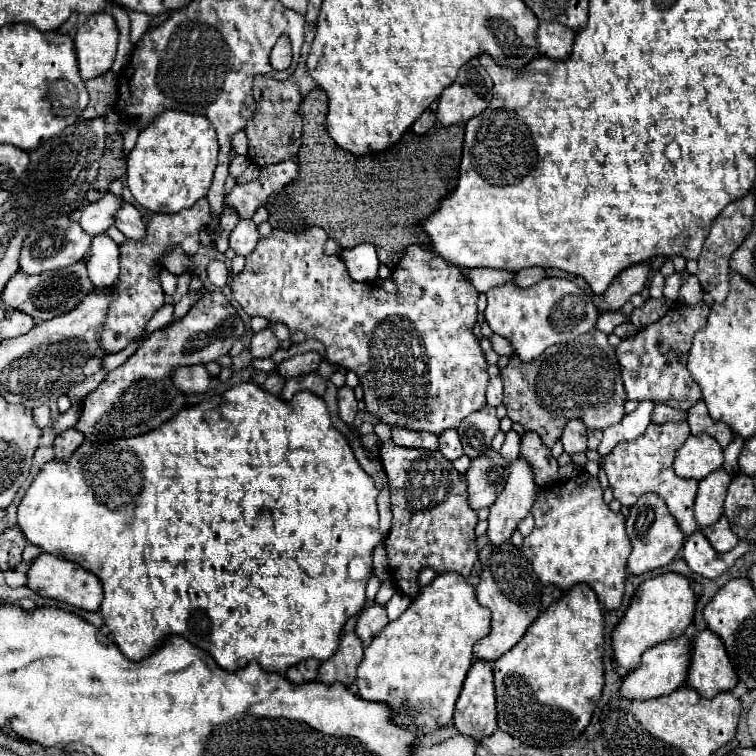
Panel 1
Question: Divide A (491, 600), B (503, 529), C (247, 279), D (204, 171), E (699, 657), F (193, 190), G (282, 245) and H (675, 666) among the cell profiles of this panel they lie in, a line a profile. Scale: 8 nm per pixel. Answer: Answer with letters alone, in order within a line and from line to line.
A
B
C G
D F
E
H

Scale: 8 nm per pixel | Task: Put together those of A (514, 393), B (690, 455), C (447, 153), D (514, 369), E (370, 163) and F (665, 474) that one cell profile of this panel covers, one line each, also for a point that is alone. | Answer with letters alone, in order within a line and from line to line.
A D
B
C E
F

